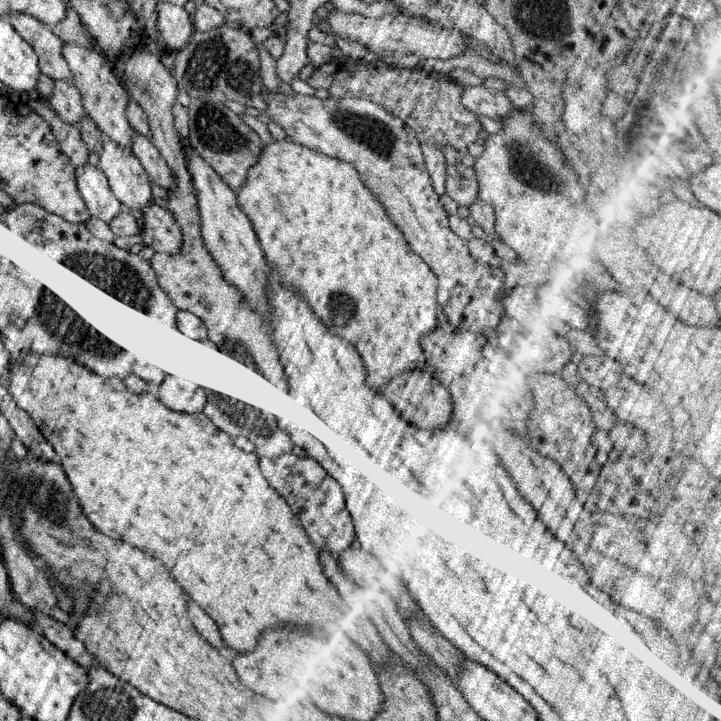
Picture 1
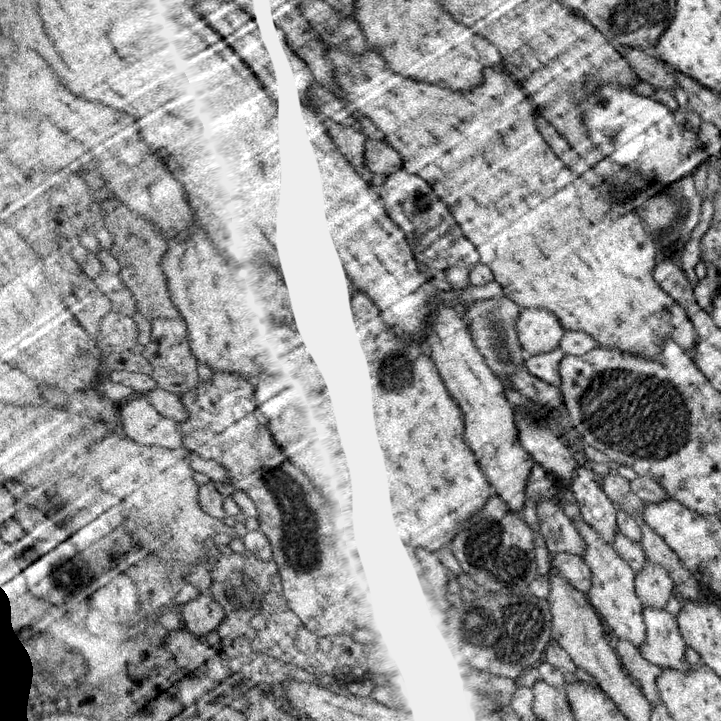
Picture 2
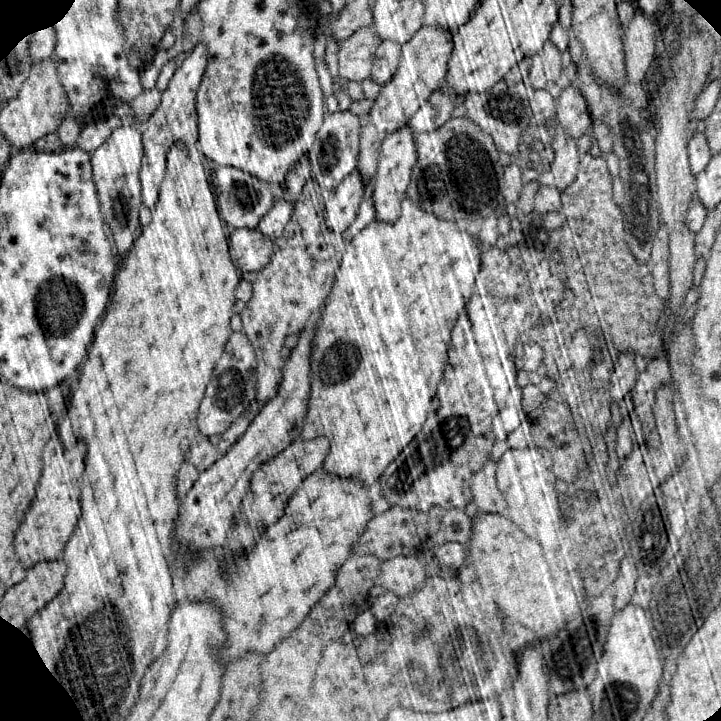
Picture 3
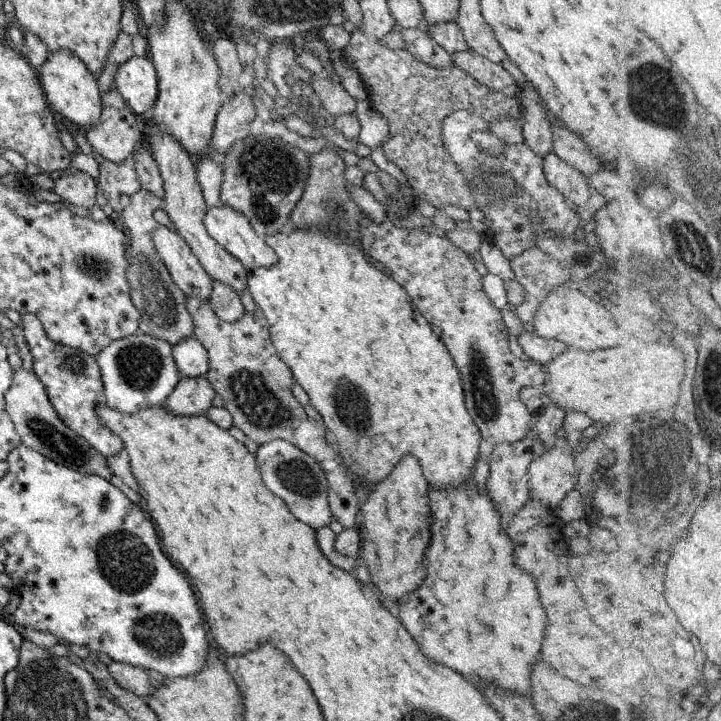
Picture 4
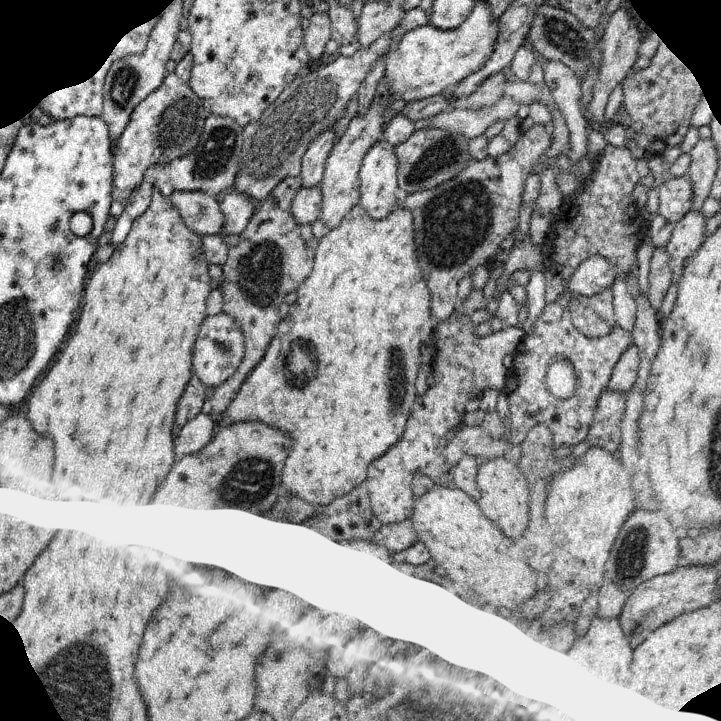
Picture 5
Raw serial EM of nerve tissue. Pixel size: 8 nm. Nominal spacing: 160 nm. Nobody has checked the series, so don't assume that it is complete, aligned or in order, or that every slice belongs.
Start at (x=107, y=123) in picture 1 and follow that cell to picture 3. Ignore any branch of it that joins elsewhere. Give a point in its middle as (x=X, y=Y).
(x=422, y=68)

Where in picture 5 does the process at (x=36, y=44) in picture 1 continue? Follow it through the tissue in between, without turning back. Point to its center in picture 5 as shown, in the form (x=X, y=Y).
(x=451, y=5)

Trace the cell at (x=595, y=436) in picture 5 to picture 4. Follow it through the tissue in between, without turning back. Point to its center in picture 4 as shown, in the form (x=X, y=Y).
(x=571, y=185)

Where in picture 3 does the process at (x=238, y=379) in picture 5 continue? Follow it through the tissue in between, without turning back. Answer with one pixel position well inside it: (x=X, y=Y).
(x=290, y=288)

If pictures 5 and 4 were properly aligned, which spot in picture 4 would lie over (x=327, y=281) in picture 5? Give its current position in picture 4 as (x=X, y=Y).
(x=298, y=354)

